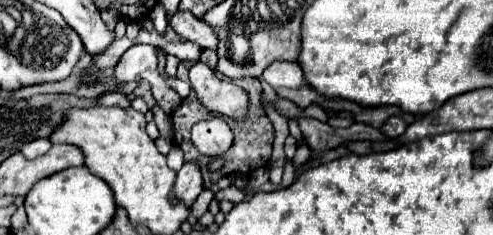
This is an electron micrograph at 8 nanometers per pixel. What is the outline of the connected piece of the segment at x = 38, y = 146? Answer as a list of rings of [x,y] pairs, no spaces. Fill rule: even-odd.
[[[33,140],[33,142],[25,144],[25,146],[21,148],[21,152],[23,152],[23,156],[25,156],[25,158],[33,160],[33,158],[39,158],[39,156],[47,154],[51,146],[53,146],[53,144],[51,144],[51,142],[47,142],[47,140]]]

